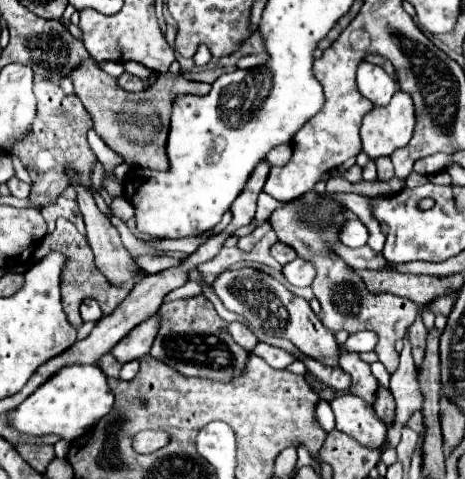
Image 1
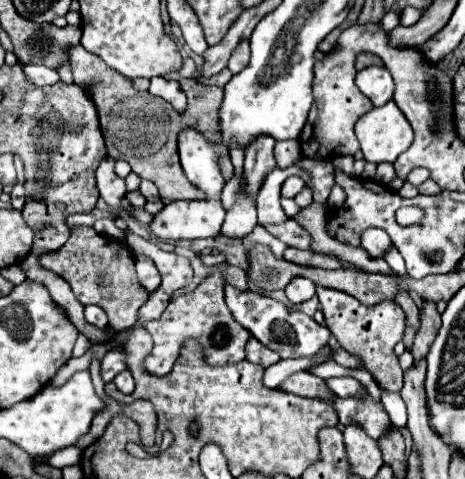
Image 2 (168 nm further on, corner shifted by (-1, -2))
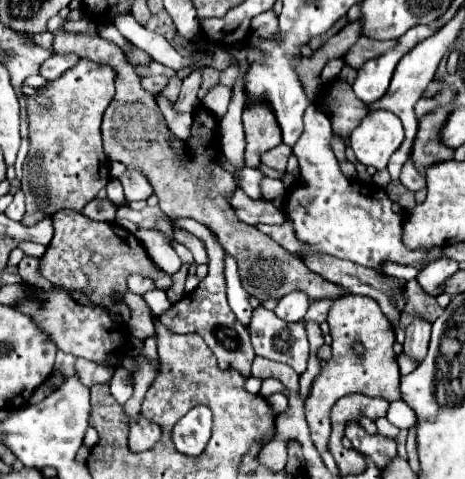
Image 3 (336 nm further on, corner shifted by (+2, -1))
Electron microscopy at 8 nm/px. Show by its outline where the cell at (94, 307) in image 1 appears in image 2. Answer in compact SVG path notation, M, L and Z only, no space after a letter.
M86 305L84 307L84 317L86 317L86 321L90 323L90 325L94 325L94 327L106 327L108 325L108 317L106 317L106 313L104 313L104 309L100 309L98 305Z

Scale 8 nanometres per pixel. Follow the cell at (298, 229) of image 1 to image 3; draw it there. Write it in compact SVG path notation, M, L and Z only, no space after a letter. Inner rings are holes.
M349 294L349 296L337 298L329 308L327 324L331 328L331 338L333 338L333 344L331 344L333 358L327 362L327 368L323 368L321 376L313 382L311 394L305 400L305 414L311 430L311 440L319 450L319 454L329 450L329 434L331 434L329 410L337 398L347 394L385 398L387 402L401 398L401 390L399 390L401 374L397 366L397 356L393 352L395 334L389 320L381 312L379 304L369 296ZM355 344L365 344L365 356L357 356L353 352Z

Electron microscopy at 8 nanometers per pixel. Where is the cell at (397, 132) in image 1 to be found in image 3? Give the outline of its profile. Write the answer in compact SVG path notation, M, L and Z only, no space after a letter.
M373 110L351 132L349 144L361 164L383 170L403 138L403 124L393 112Z

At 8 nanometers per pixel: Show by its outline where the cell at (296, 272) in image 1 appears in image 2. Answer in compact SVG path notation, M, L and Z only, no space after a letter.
M296 277L286 287L286 297L292 305L300 305L316 295L316 285L312 281L306 281L304 277Z

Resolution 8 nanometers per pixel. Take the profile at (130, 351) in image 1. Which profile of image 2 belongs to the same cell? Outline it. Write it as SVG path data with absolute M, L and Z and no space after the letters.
M108 351L102 359L102 379L104 383L110 383L120 371L126 369L126 363L124 363L124 353L118 353L118 351Z

